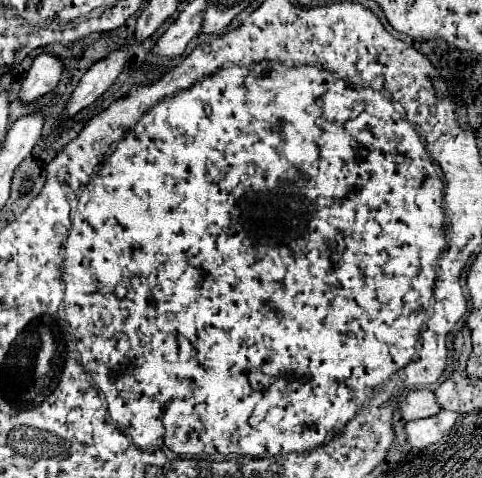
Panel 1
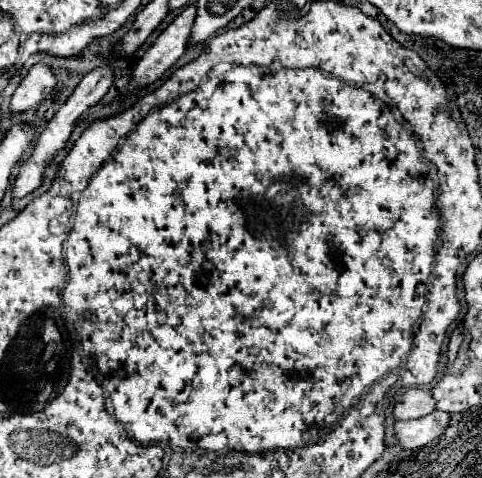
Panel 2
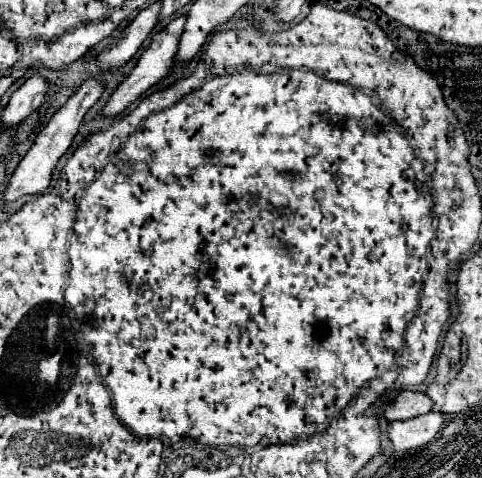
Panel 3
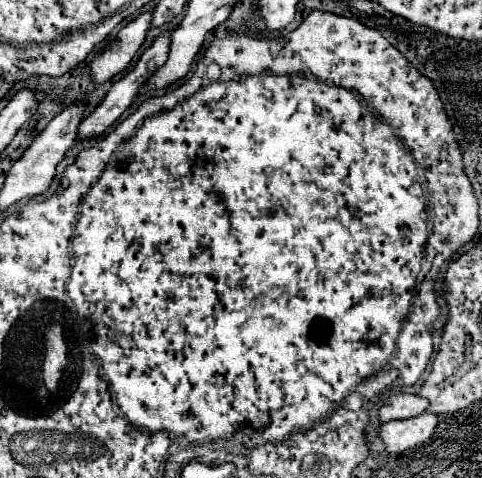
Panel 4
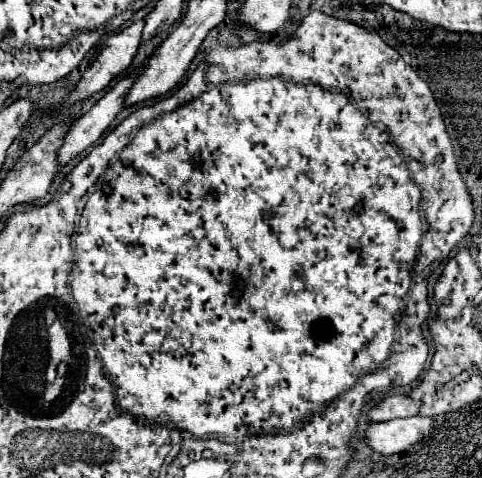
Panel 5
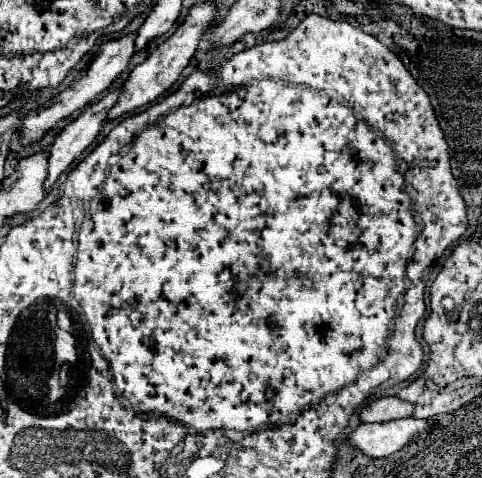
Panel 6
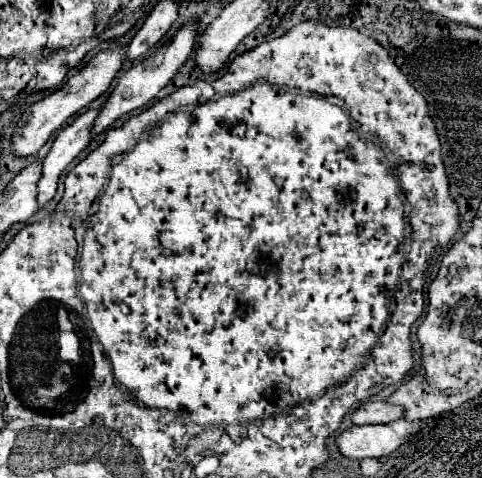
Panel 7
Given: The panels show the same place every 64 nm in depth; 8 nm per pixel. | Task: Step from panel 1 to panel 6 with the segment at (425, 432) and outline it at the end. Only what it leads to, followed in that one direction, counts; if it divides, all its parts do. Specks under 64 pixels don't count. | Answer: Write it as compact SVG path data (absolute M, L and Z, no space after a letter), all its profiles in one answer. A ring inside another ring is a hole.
M398 418L382 424L360 424L348 438L352 448L362 450L372 458L384 458L398 452L402 446L412 442L424 432L426 420L418 418Z

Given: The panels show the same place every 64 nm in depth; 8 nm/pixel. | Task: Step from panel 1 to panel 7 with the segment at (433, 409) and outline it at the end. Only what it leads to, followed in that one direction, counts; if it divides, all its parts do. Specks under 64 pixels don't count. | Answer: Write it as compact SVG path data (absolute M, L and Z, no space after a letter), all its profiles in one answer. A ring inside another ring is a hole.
M386 400L366 402L352 414L354 424L388 424L398 418L404 418L404 408L388 404Z

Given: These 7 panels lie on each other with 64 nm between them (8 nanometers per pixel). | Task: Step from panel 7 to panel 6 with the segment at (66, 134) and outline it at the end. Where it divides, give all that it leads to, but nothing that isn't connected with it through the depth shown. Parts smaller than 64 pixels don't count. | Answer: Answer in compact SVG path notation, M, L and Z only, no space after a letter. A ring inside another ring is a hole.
M122 88L110 90L100 102L88 106L76 120L72 120L54 140L48 162L48 178L44 182L46 192L54 186L58 176L96 140L108 120L108 110L116 104Z

